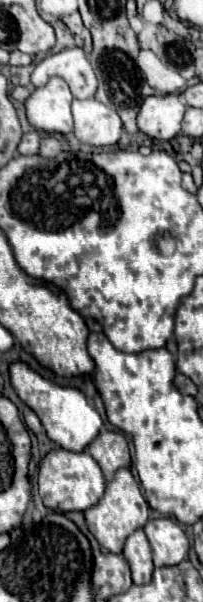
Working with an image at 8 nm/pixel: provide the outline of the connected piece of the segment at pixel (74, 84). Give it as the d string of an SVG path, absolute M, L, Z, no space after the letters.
M65 48L57 54L51 54L45 60L41 60L31 74L31 84L35 88L41 88L47 84L47 80L51 76L63 78L69 84L71 94L75 98L93 98L95 96L97 78L81 48Z

